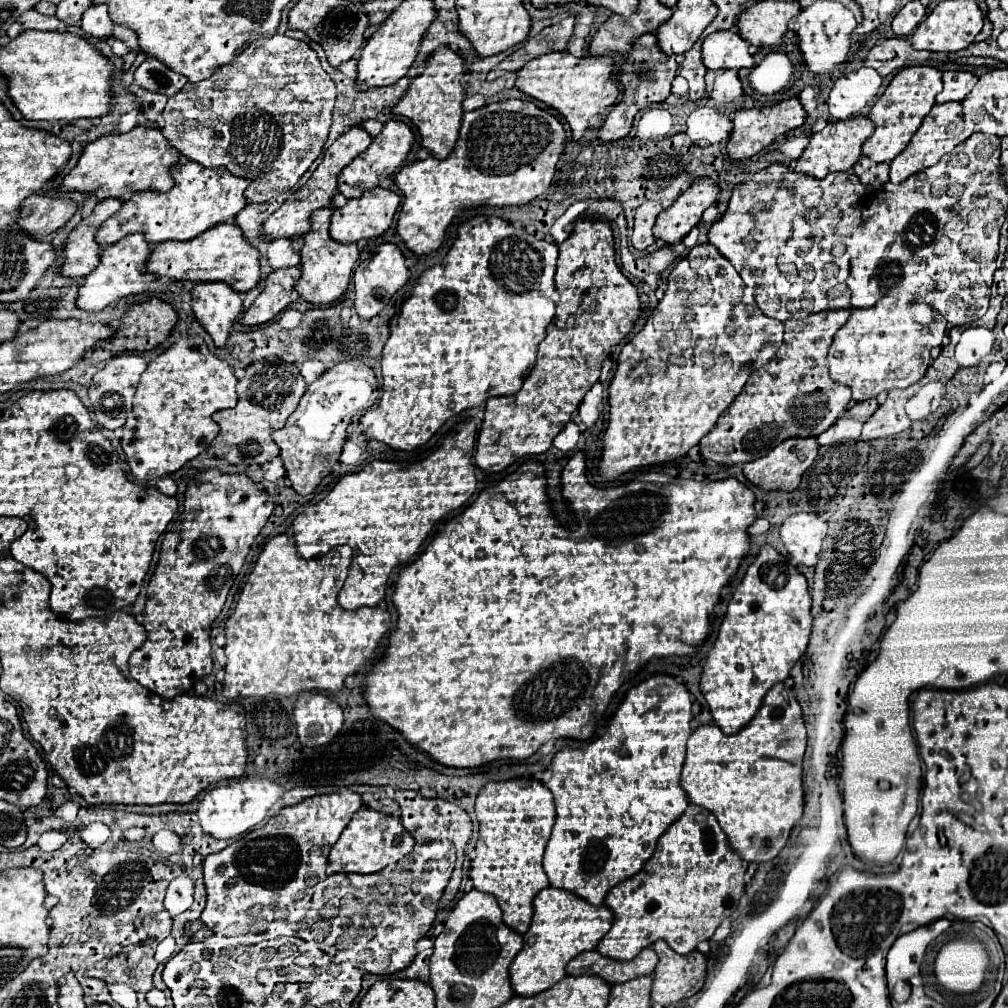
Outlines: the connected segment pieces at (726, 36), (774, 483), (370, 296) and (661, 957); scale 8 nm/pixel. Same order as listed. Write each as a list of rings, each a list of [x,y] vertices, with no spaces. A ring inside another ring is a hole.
[[[714,32],[702,42],[702,58],[710,70],[720,68],[752,68],[754,60],[744,42],[736,32]]]
[[[790,438],[786,442],[782,442],[780,446],[776,446],[774,450],[770,450],[766,456],[744,464],[744,476],[758,488],[762,490],[782,490],[782,492],[794,492],[800,486],[800,478],[806,472],[806,468],[814,462],[818,454],[818,446],[816,446],[816,438]]]
[[[382,244],[378,248],[378,254],[370,260],[370,264],[354,274],[354,308],[358,316],[364,320],[374,318],[388,304],[388,300],[408,282],[408,278],[410,278],[410,270],[406,268],[406,260],[398,250],[398,246]]]
[[[658,940],[652,948],[658,954],[652,1002],[668,1006],[700,992],[706,978],[706,956],[702,952],[694,950],[680,956],[664,940]]]

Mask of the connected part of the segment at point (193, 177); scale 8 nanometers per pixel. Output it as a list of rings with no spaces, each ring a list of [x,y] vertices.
[[[178,162],[172,166],[174,186],[168,192],[136,192],[122,208],[112,214],[96,232],[100,248],[120,242],[130,234],[144,234],[146,242],[156,244],[164,240],[192,240],[208,228],[234,218],[244,206],[244,190],[248,188],[246,178],[236,178],[224,168],[206,168],[198,162]]]

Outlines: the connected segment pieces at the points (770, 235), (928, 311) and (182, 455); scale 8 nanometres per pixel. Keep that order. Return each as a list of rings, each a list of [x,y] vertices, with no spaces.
[[[772,164],[752,174],[750,180],[734,186],[728,210],[712,224],[707,242],[714,244],[718,254],[736,270],[742,270],[742,274],[758,274],[758,278],[754,278],[754,282],[758,282],[758,306],[774,306],[774,320],[786,322],[788,318],[808,318],[820,310],[852,308],[846,278],[850,276],[854,242],[858,242],[862,234],[862,212],[868,208],[874,194],[876,192],[864,186],[852,172],[836,172],[828,174],[824,180],[816,180],[788,170],[786,164]]]
[[[882,298],[876,306],[866,310],[852,310],[848,322],[836,332],[834,342],[828,352],[830,362],[830,378],[836,378],[838,384],[844,384],[852,390],[852,398],[856,402],[864,402],[868,398],[876,398],[880,392],[888,392],[892,388],[908,388],[918,382],[926,368],[932,362],[930,350],[940,346],[946,336],[946,320],[936,318],[936,312],[930,306],[920,304],[898,304],[894,298]]]
[[[200,336],[180,338],[166,352],[156,356],[140,378],[134,394],[134,408],[124,424],[122,450],[126,454],[132,476],[136,480],[156,480],[164,474],[180,470],[188,460],[202,454],[220,432],[216,422],[212,420],[212,414],[222,408],[234,408],[238,402],[236,382],[238,380],[234,376],[234,370],[224,360],[216,358]]]

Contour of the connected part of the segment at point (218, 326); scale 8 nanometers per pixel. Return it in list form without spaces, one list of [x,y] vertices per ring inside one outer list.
[[[200,282],[200,284],[194,284],[194,290],[192,290],[192,310],[196,320],[202,324],[202,328],[212,336],[214,344],[224,346],[230,336],[232,324],[242,314],[242,298],[238,292],[230,290],[230,286],[224,282]]]

